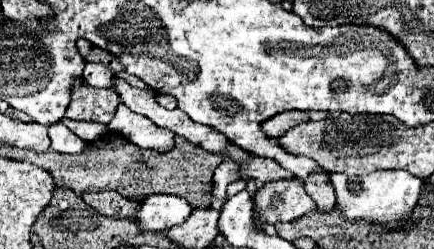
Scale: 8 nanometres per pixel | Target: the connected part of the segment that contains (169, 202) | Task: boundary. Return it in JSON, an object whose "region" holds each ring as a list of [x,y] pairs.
{"region":[[[150,195],[136,213],[136,227],[150,233],[166,233],[174,225],[182,225],[192,212],[186,199],[176,195]]]}

